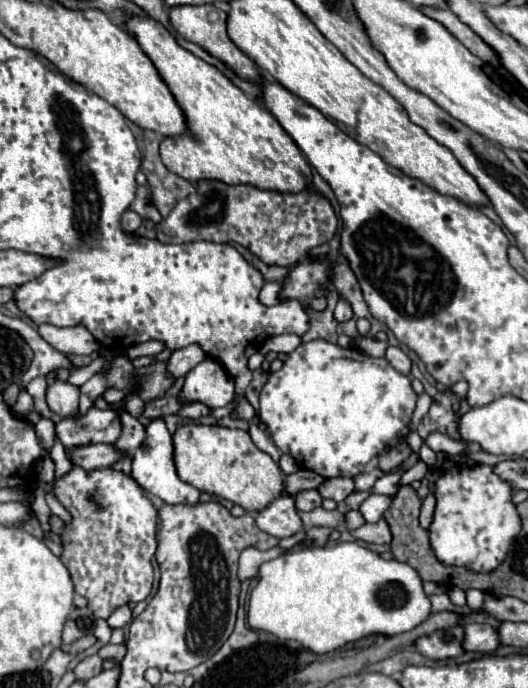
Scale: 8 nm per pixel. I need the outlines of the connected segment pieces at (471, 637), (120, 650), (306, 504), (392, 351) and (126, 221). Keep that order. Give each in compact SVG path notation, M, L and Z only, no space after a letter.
M465 624L465 650L495 652L501 646L499 632L489 624Z
M107 644L107 646L103 646L103 648L99 650L99 656L101 656L103 660L113 660L113 662L121 664L125 652L127 652L125 644L119 644L119 646L115 646L115 644Z
M303 490L299 494L295 494L295 506L297 510L315 510L317 506L321 506L323 498L317 490Z
M389 346L387 348L387 354L385 358L391 362L391 366L403 374L409 374L411 372L411 360L401 352L401 348L395 348L395 346Z
M125 210L123 216L121 216L121 226L123 226L125 232L131 234L141 226L141 216L137 212L133 212L133 210Z

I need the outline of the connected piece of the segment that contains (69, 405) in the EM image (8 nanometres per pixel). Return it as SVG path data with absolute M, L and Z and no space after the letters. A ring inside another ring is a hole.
M55 380L47 386L47 404L61 416L75 416L79 402L79 386Z

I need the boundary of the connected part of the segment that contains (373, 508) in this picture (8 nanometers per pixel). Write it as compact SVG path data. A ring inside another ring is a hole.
M371 494L359 508L359 512L363 514L363 518L367 522L377 522L379 518L383 518L385 510L389 508L391 504L391 498L389 496L377 496L377 494Z

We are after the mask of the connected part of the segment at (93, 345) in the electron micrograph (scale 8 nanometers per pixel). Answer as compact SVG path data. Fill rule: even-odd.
M41 324L37 326L37 332L45 342L63 354L91 354L99 350L97 340L89 334L89 330L85 330L85 326L57 328L51 324Z

